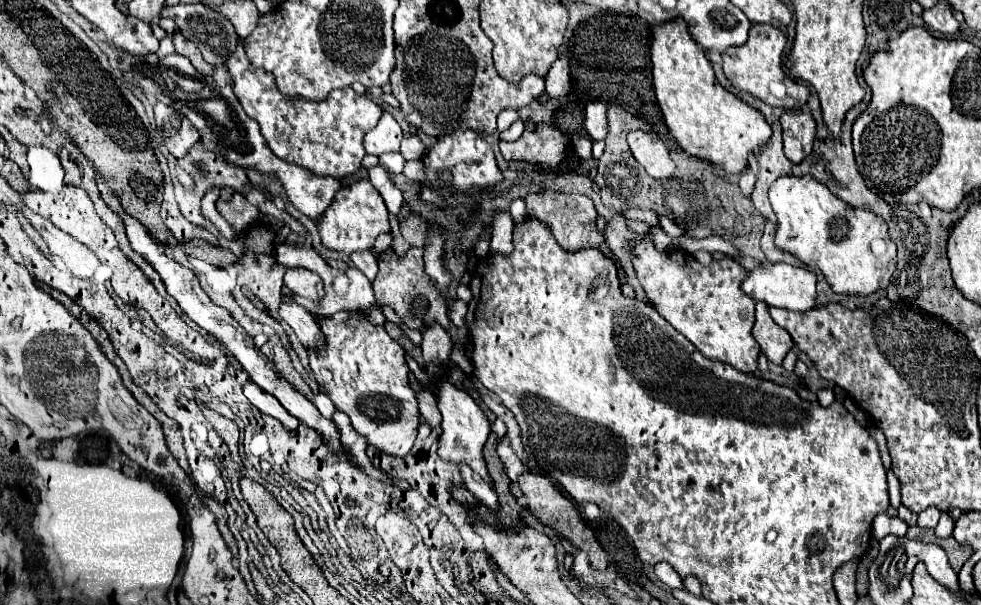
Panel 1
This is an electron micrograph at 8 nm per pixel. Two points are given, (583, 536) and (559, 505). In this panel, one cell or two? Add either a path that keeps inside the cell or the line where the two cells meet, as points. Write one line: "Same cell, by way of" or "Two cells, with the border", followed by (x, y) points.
Same cell, by way of (571, 535)

